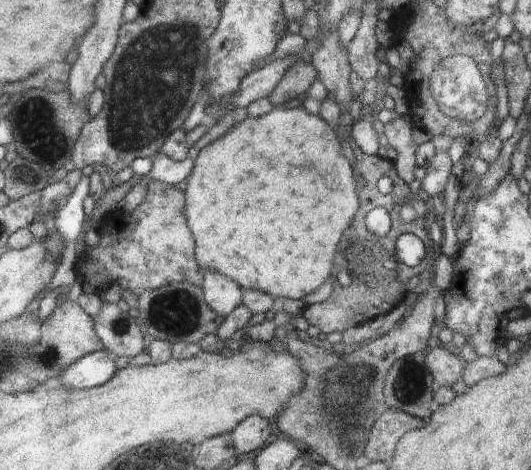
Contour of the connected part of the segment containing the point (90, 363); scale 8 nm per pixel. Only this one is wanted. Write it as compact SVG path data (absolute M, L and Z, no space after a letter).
M107 349L93 352L61 373L61 381L69 389L93 389L113 381L117 373L117 356Z

